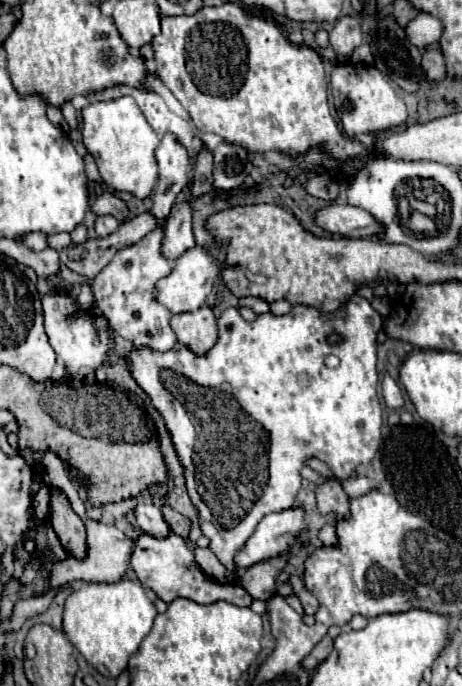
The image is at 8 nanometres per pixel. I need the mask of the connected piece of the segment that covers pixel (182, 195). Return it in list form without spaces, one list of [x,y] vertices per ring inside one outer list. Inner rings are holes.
[[[190,181],[186,189],[182,189],[172,205],[172,213],[168,217],[168,227],[164,231],[164,255],[168,259],[180,257],[184,251],[192,249],[194,235],[192,235],[192,205],[190,205]]]

